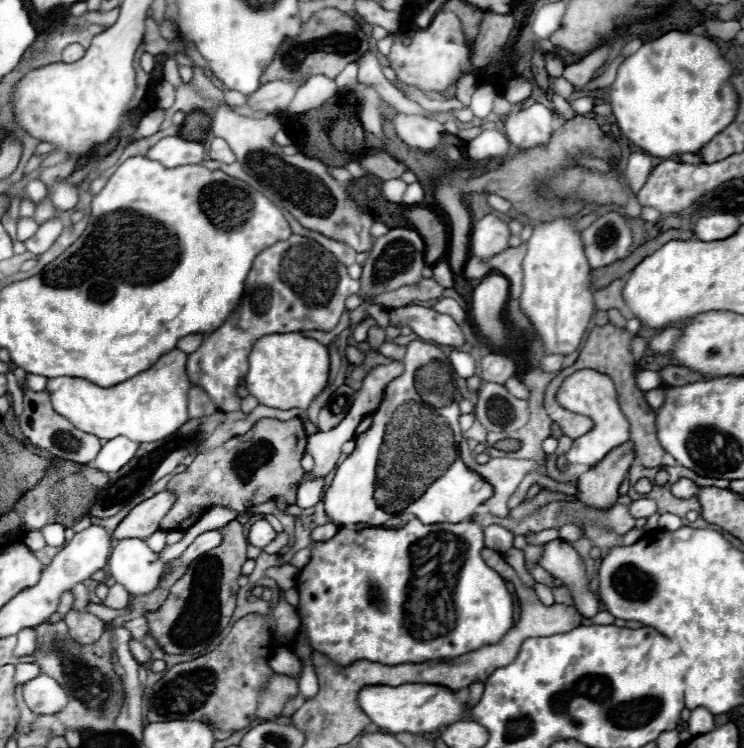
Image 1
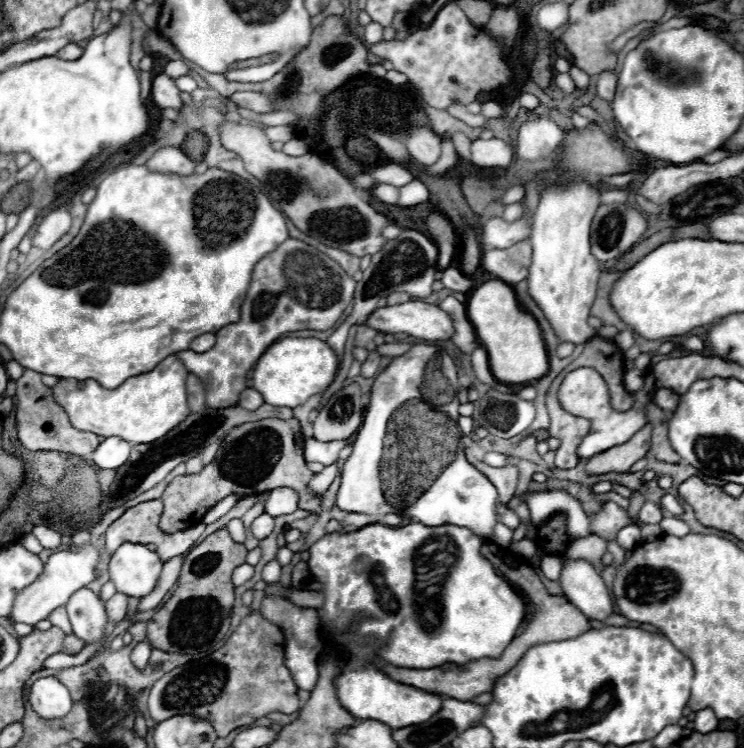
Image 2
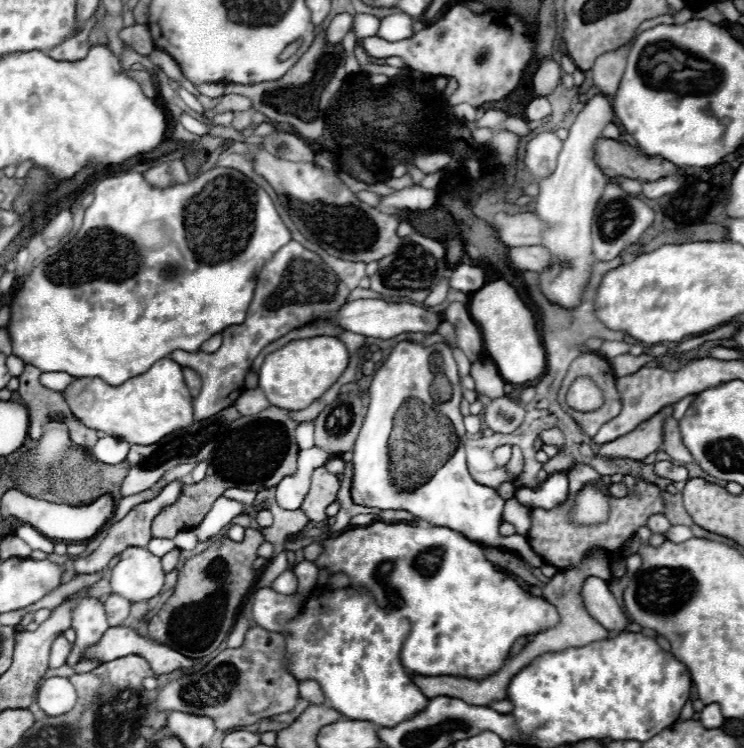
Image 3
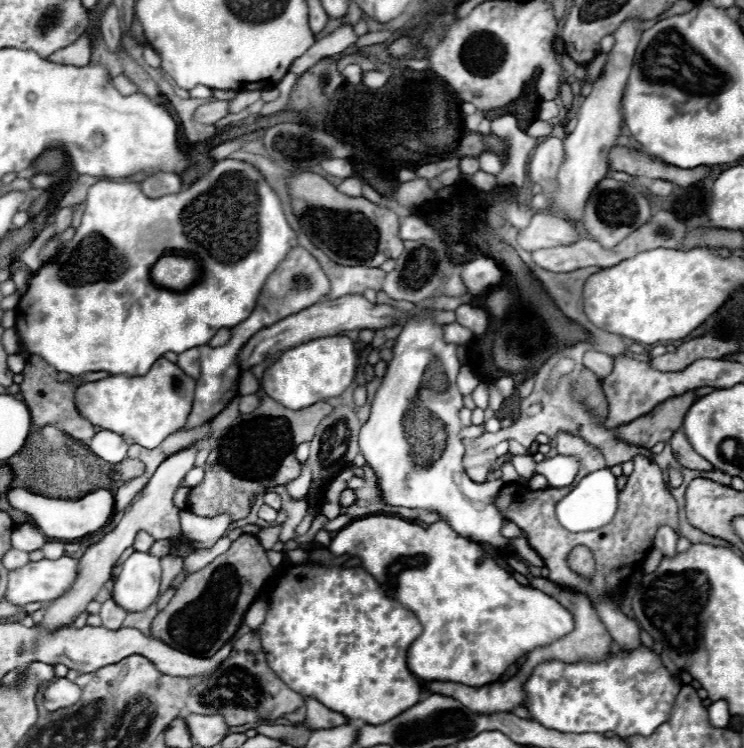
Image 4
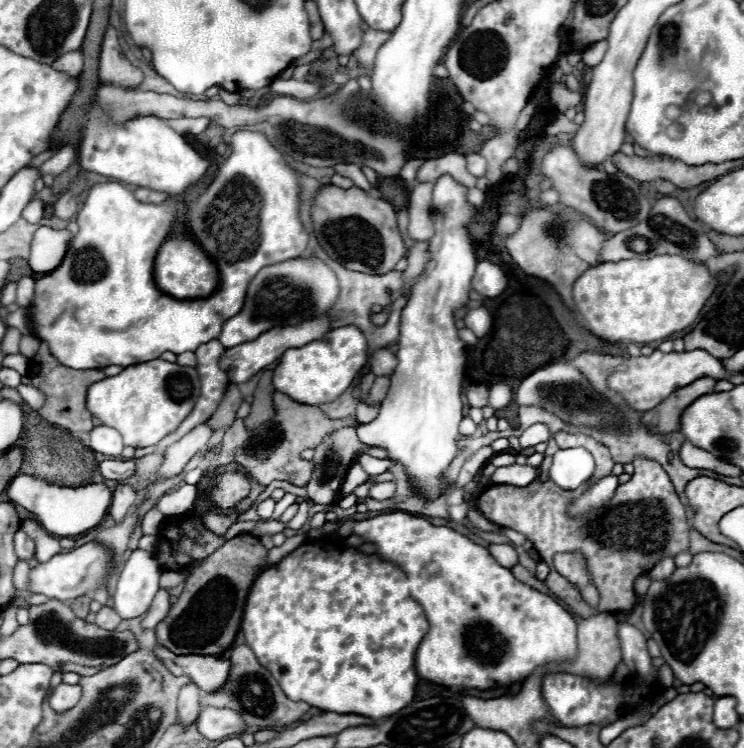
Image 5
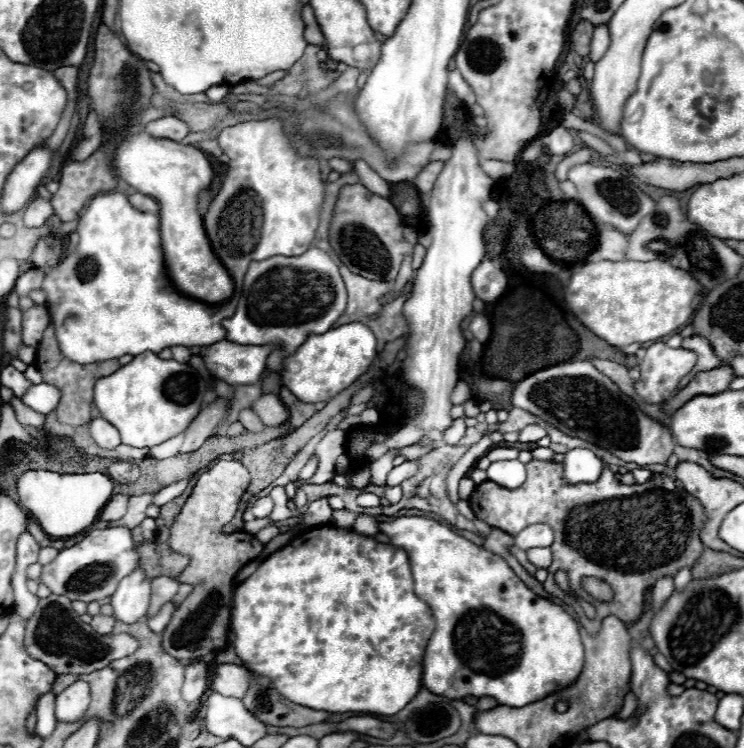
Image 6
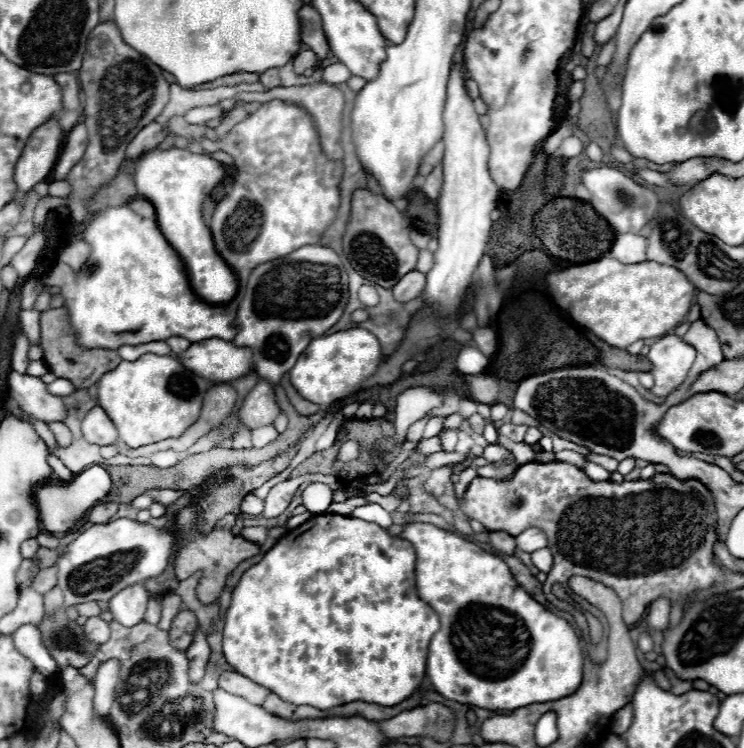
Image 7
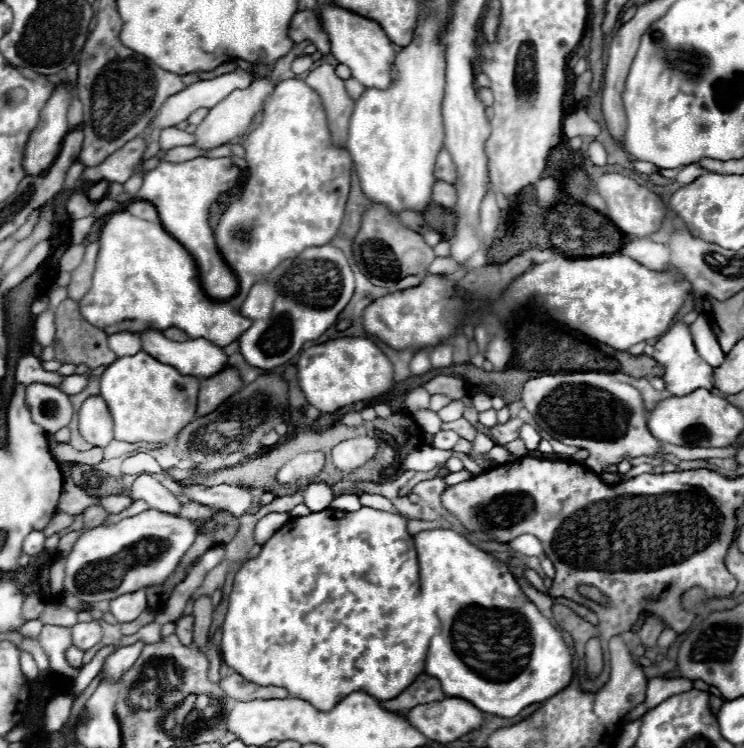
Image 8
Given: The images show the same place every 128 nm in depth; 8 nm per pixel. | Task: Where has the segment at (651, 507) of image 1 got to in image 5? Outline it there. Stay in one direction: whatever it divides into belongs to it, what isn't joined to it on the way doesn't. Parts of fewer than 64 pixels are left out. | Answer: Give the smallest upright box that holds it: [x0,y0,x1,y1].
[650,556,674,578]

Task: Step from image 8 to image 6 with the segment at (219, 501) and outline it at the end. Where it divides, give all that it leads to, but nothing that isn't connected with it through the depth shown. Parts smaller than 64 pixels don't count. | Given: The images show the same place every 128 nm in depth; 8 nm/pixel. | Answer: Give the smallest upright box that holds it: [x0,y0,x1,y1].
[252,496,274,518]

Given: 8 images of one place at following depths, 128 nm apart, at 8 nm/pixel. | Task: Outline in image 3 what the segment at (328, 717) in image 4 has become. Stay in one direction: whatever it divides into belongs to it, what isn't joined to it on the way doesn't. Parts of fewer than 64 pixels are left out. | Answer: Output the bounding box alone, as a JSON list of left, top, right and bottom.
[300,680,326,704]

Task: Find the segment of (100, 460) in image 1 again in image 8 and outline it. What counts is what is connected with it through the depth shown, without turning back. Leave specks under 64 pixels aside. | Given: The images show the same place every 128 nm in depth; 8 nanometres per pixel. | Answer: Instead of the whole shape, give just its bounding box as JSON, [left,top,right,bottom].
[80,396,114,446]

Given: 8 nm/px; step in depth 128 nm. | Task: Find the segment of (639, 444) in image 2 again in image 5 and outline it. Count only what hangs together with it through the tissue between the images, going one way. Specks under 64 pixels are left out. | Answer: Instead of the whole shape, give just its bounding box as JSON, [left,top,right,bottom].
[642,378,714,434]

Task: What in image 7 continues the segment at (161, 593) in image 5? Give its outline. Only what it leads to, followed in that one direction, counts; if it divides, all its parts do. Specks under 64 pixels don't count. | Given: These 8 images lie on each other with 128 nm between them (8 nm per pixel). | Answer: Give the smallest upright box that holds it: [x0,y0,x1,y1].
[158,594,182,630]

